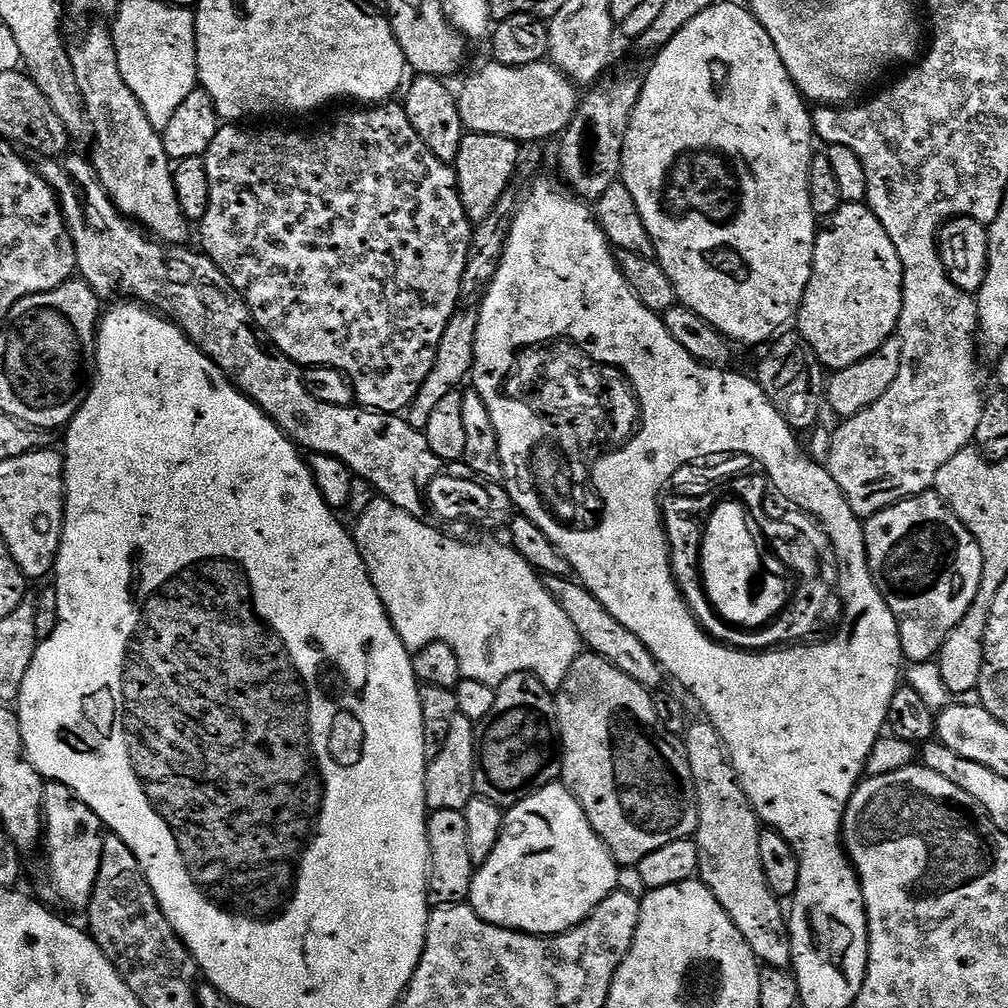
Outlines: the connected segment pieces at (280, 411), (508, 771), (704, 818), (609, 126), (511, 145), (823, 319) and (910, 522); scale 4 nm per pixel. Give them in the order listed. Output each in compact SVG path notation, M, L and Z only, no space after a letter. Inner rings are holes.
M72 155L45 159L38 171L60 201L68 233L74 242L79 279L85 280L101 301L112 302L117 298L127 298L155 310L165 320L172 321L187 334L194 346L198 346L198 350L202 350L202 354L209 356L219 366L222 374L226 374L226 378L241 394L249 396L292 439L293 444L309 453L325 452L328 456L346 462L353 477L370 482L383 499L406 510L411 516L423 517L426 504L422 499L422 488L416 485L416 476L431 478L442 472L442 462L436 457L434 450L430 450L430 442L424 437L423 431L410 426L400 414L373 412L359 406L343 408L318 402L318 398L314 398L306 390L301 365L286 358L282 350L278 350L276 343L257 326L240 291L230 283L226 274L222 274L222 270L218 270L218 266L214 266L212 259L201 254L195 247L192 249L184 244L165 244L147 235L143 228L117 210L97 180L96 170L91 163L85 157L83 160L80 156Z
M519 672L510 678L503 680L501 684L495 685L494 692L496 697L492 700L492 705L488 708L488 713L481 718L480 724L475 725L476 730L476 795L485 796L490 802L499 804L501 808L507 810L513 804L522 802L530 794L534 794L538 790L542 790L548 784L555 784L561 779L564 771L564 758L562 755L562 745L560 742L560 727L556 721L556 701L553 693L548 687L537 678L536 675L530 672Z
M707 722L687 725L687 731L682 737L684 753L690 762L690 774L694 780L696 805L698 806L698 826L694 837L700 851L700 871L698 879L705 884L718 898L722 910L738 926L738 934L746 938L746 946L754 950L757 960L766 968L792 967L792 936L788 933L786 912L780 909L781 901L772 893L766 882L766 874L762 874L762 861L758 859L758 838L762 831L760 820L752 809L752 804L746 798L742 786L736 780L734 766L728 760L728 752L724 748L718 730Z
M620 72L617 76L611 76L601 79L595 87L583 93L572 124L558 140L560 172L569 184L567 187L585 202L600 200L602 194L606 194L606 190L620 180L626 130L644 85L641 73Z
M490 134L465 135L454 167L462 206L473 225L486 222L486 218L490 218L490 214L494 214L494 206L498 206L498 198L502 198L502 194L510 191L508 183L511 182L516 168L518 172L521 167L520 149L521 145L510 138Z
M845 203L827 224L816 237L812 277L802 298L798 331L825 369L839 370L862 362L882 342L893 339L904 305L904 271L886 226L878 222L867 203Z
M935 494L900 500L867 517L863 526L870 574L874 578L874 586L878 586L886 606L890 606L898 622L905 661L913 665L935 661L940 655L942 642L946 642L950 630L966 618L966 610L970 610L978 594L978 586L982 582L982 550L978 550L978 542Z

